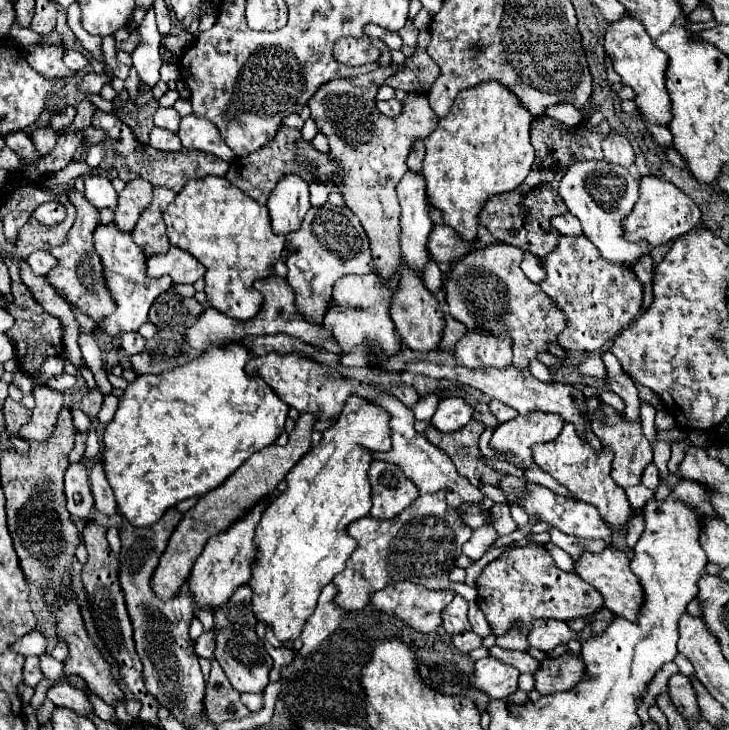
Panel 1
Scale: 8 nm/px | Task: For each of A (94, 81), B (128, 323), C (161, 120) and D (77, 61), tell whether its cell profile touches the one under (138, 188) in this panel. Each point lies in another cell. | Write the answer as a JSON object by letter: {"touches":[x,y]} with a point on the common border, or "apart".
{"A":"apart","B":{"touches":[120,228]},"C":"apart","D":"apart"}

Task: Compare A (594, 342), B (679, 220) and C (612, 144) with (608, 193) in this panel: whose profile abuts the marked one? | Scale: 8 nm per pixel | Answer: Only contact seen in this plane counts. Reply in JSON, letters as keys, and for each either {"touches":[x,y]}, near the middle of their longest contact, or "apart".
{"A":{"touches":[601,254]},"B":{"touches":[628,214]},"C":{"touches":[617,165]}}

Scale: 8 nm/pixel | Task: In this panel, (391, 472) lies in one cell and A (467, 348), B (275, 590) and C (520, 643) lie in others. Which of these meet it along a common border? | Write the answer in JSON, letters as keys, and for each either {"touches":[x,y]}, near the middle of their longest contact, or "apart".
{"A":"apart","B":{"touches":[371,487]},"C":"apart"}

